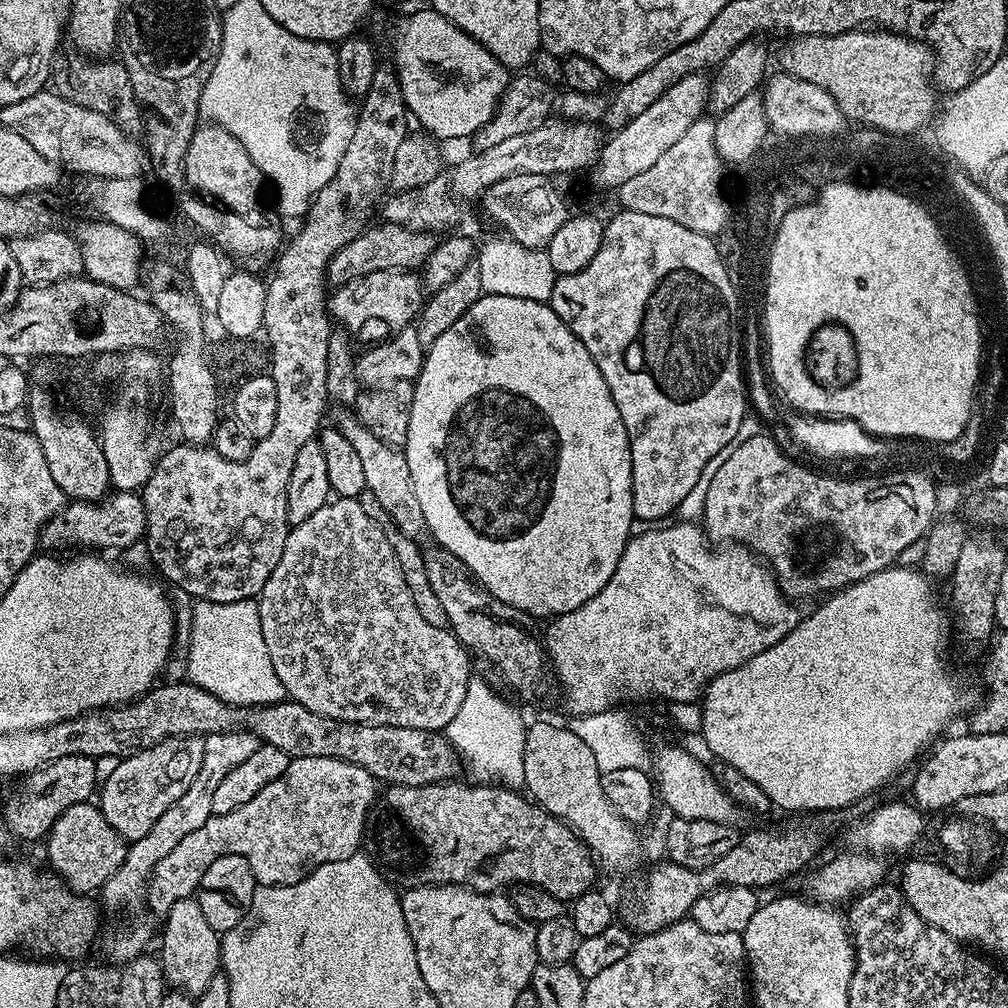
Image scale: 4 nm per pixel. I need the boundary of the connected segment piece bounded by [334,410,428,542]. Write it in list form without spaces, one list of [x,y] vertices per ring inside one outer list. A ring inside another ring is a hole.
[[[340,411],[344,412],[337,414],[334,424],[340,429],[340,433],[348,439],[350,446],[354,446],[358,459],[362,462],[362,471],[366,473],[366,491],[374,494],[374,498],[378,498],[382,510],[386,510],[386,514],[390,514],[394,526],[398,526],[398,530],[402,530],[402,534],[406,534],[406,538],[417,542],[423,541],[423,536],[426,536],[428,532],[426,517],[422,514],[422,505],[414,494],[410,466],[406,462],[403,451],[399,448],[392,448],[386,442],[374,438],[374,434],[370,434],[367,426],[351,411]]]

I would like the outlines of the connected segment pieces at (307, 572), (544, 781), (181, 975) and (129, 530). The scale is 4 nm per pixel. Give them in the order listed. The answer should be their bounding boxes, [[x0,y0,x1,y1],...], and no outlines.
[[258,499,470,733],[522,720,640,872],[158,898,221,998],[37,491,145,552]]

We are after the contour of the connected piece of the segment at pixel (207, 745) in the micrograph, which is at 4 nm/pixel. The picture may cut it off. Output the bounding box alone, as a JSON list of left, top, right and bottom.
[98,730,261,961]

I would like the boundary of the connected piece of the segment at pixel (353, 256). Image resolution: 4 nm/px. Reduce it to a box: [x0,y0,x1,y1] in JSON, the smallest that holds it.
[326,222,438,286]

